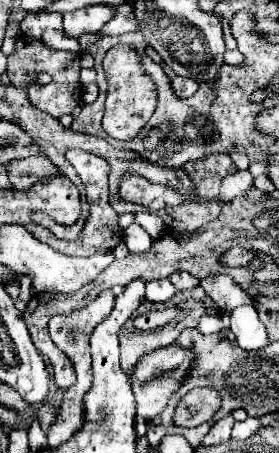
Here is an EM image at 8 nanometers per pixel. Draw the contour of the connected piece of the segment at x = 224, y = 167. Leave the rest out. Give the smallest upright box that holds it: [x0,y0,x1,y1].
[185,153,237,199]

